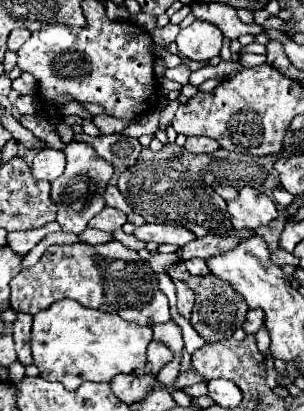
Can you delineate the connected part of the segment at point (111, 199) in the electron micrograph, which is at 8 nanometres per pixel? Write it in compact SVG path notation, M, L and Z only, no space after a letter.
M108 184L108 186L106 186L104 200L106 200L106 206L122 208L122 212L130 212L130 210L132 210L132 208L128 206L128 202L124 200L124 196L118 192L118 188L116 188L116 186L112 186L112 184Z

